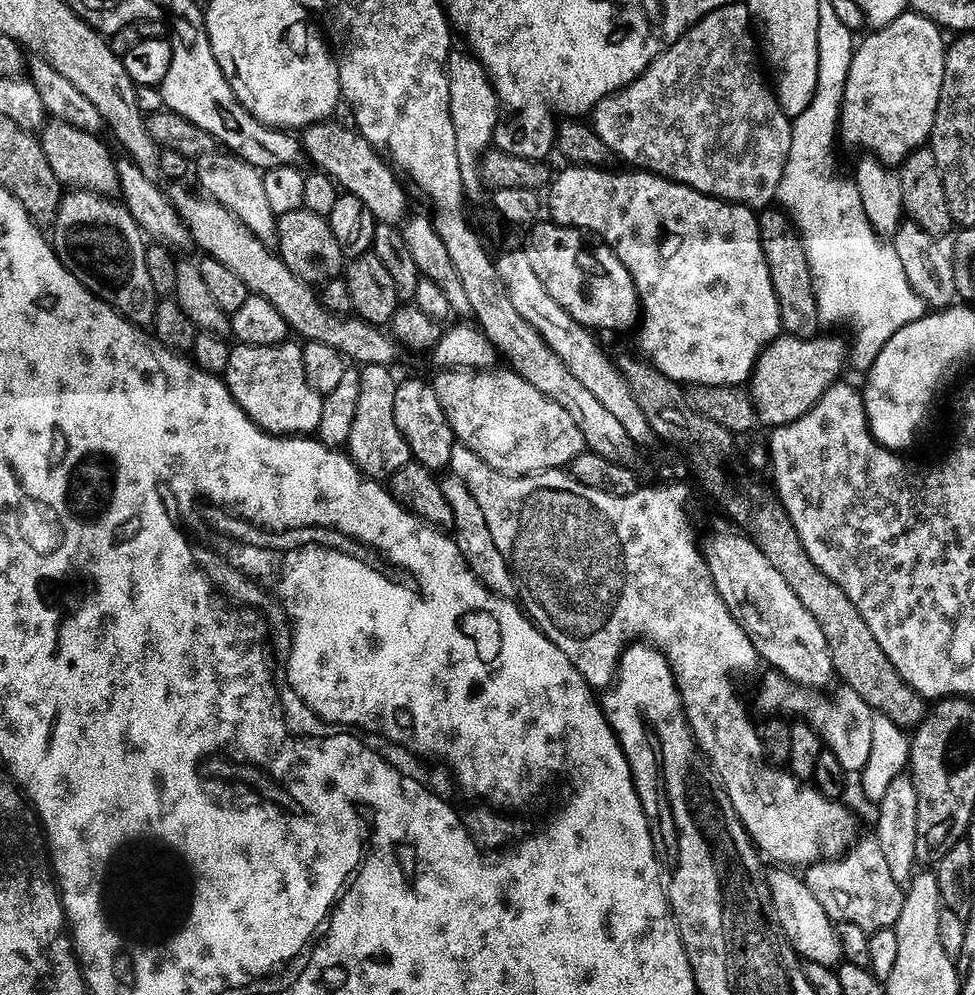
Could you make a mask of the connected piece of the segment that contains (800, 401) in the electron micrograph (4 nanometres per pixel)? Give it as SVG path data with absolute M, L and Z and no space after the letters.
M826 336L815 340L779 338L764 349L750 379L750 395L763 427L765 424L768 430L775 430L798 422L814 410L821 398L843 377L840 375L844 372L844 364L846 368L849 363L849 349L834 337Z

